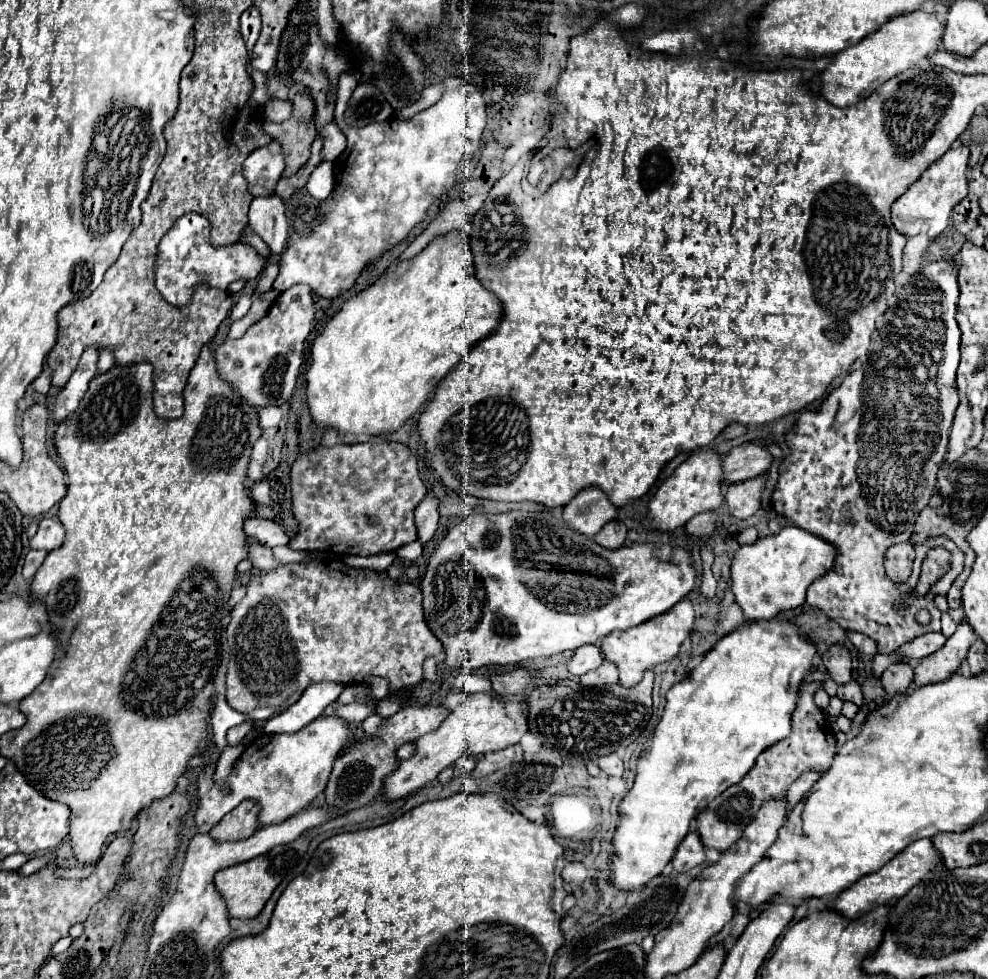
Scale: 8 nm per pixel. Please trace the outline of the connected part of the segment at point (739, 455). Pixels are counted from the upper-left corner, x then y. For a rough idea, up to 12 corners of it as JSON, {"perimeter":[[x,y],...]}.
{"perimeter":[[758,443],[732,447],[724,459],[724,485],[762,475],[772,455]]}

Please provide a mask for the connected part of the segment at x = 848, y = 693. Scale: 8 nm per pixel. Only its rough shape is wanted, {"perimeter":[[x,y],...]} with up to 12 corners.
{"perimeter":[[856,681],[838,687],[842,701],[864,705],[862,689]]}

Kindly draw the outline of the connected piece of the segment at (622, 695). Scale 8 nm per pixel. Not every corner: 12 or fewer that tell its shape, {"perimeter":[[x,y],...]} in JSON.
{"perimeter":[[654,671],[604,691],[530,693],[530,733],[562,757],[628,747],[652,717]]}

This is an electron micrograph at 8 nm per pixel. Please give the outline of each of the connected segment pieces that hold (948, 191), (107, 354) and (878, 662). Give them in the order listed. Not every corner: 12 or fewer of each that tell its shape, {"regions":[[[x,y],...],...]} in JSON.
{"regions":[[[968,147],[950,149],[892,205],[904,237],[936,239],[968,193]],[[110,349],[100,351],[98,375],[114,367]],[[876,653],[872,659],[872,677],[880,677],[896,657]]]}

